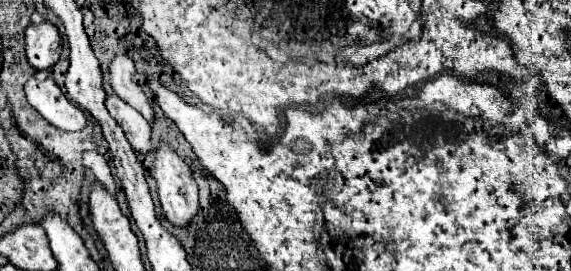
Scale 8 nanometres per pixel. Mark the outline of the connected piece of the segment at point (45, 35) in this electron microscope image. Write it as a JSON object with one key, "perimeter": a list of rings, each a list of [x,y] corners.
{"perimeter":[[[51,22],[29,26],[25,32],[25,56],[35,70],[51,68],[61,54],[61,36]]]}

